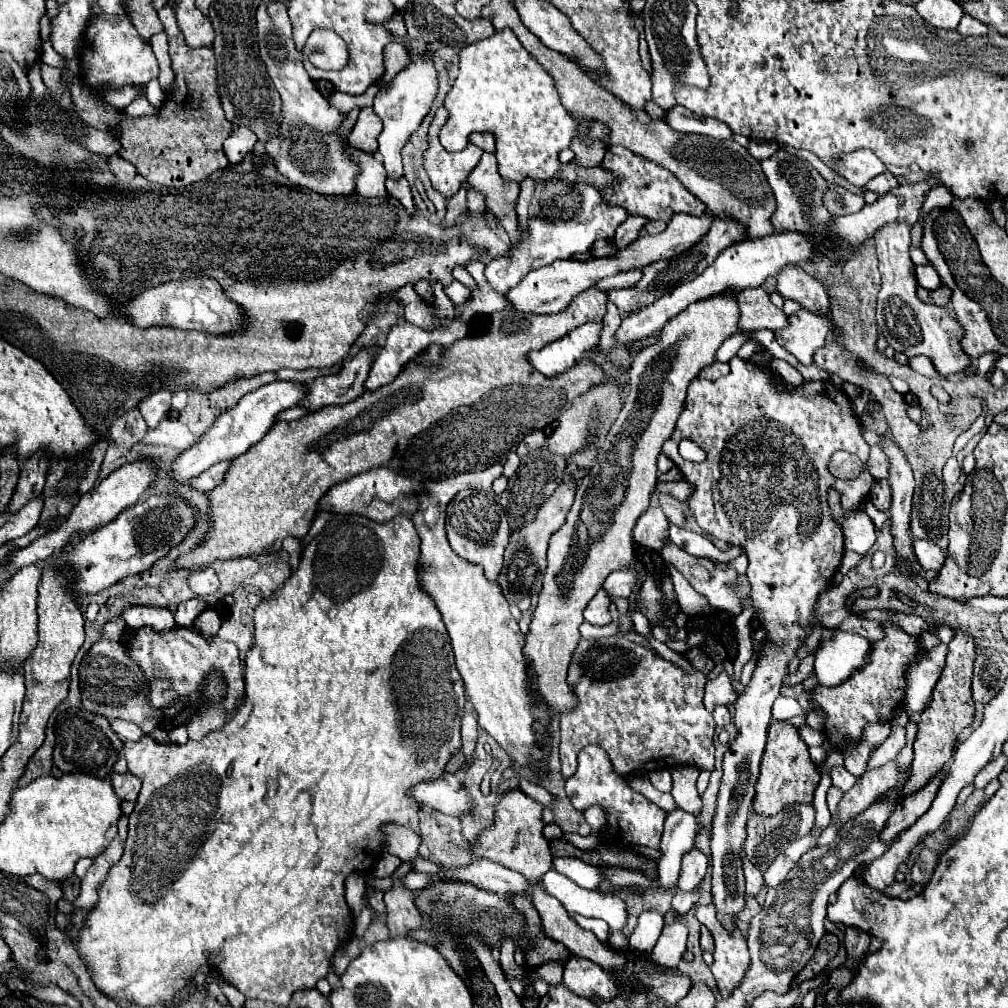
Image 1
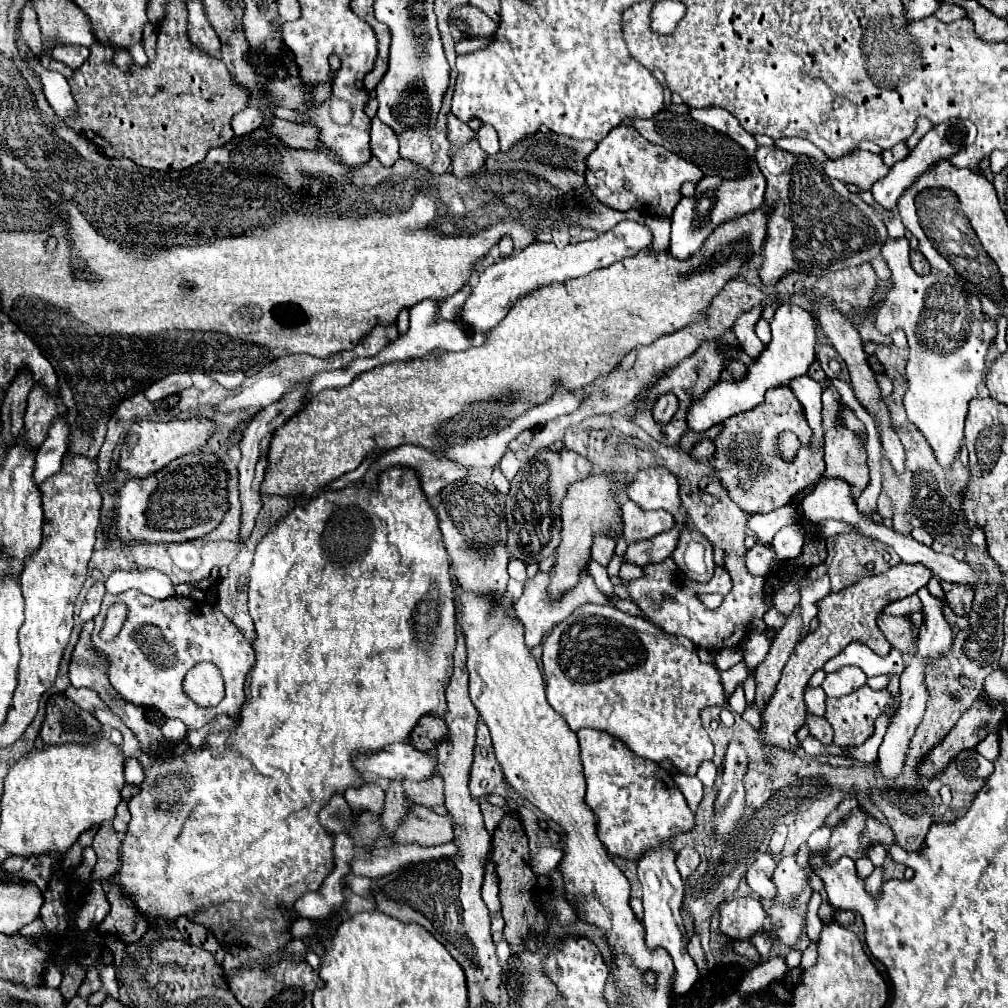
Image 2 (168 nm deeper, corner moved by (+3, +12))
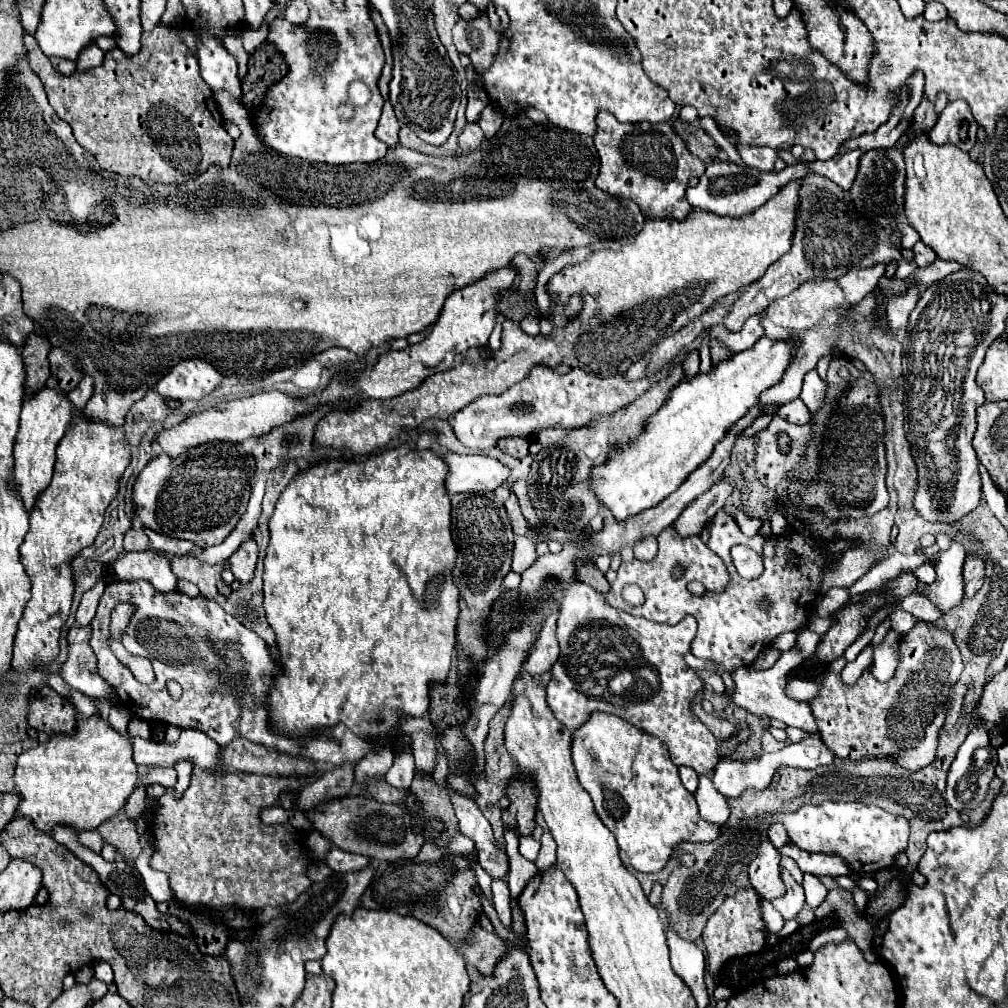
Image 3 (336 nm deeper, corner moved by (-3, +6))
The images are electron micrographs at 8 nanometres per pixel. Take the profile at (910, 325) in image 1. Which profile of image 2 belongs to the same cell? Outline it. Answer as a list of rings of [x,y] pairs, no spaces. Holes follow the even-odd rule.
[[[887,240],[881,256],[891,268],[891,282],[895,286],[879,306],[875,326],[885,336],[897,328],[905,330],[909,356],[905,364],[907,392],[903,406],[907,418],[925,436],[939,466],[951,470],[963,446],[967,404],[971,398],[977,398],[983,372],[987,370],[987,352],[997,336],[997,320],[985,316],[979,298],[957,278],[943,272],[929,276],[915,274],[909,264],[909,240]]]

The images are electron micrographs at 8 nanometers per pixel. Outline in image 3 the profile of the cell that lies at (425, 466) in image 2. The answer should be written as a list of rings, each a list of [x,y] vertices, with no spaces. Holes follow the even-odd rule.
[[[447,452],[443,454],[443,460],[449,468],[449,474],[445,480],[447,494],[495,490],[509,476],[507,466],[481,454],[461,456],[461,454]]]

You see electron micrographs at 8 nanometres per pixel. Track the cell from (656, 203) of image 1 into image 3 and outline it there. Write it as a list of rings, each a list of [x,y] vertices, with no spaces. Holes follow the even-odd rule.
[[[601,112],[597,116],[595,148],[597,148],[599,158],[601,158],[599,176],[595,180],[597,188],[601,188],[603,192],[607,192],[611,196],[633,200],[647,218],[685,218],[685,214],[689,214],[691,204],[685,198],[685,190],[687,190],[691,178],[699,178],[705,172],[705,164],[687,150],[683,140],[673,132],[673,128],[667,122],[659,122],[659,124],[651,124],[651,122],[621,124],[613,114]],[[633,134],[639,134],[643,138],[641,146],[631,146],[629,144],[629,138]]]

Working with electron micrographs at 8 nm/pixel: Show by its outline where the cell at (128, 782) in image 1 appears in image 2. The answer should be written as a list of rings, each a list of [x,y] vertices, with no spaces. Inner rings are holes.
[[[137,758],[125,760],[125,780],[127,784],[141,784],[145,780],[145,768]]]

